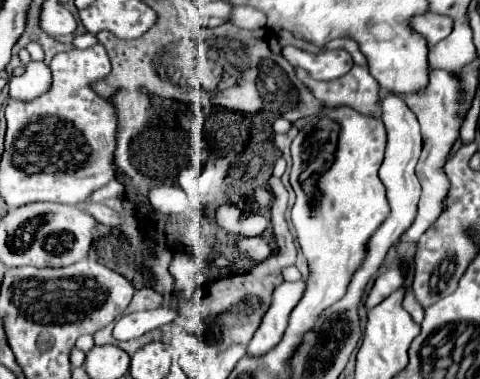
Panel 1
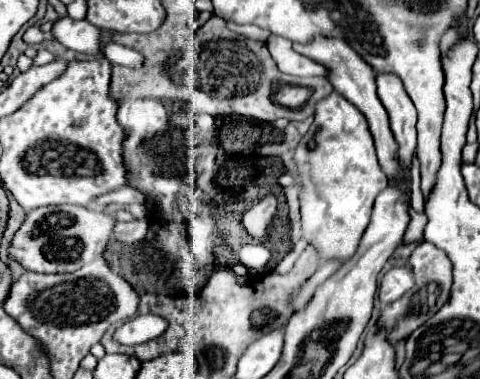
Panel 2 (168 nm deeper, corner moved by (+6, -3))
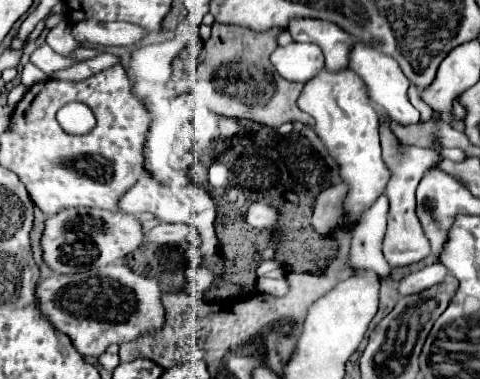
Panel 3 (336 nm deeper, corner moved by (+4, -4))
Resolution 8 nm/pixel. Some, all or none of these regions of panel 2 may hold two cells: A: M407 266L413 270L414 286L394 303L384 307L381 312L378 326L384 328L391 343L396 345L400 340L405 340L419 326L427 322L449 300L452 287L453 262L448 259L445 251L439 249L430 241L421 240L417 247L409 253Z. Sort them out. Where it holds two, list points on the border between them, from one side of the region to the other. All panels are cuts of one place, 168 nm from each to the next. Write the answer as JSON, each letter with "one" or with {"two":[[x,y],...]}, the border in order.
{"A":"one"}

